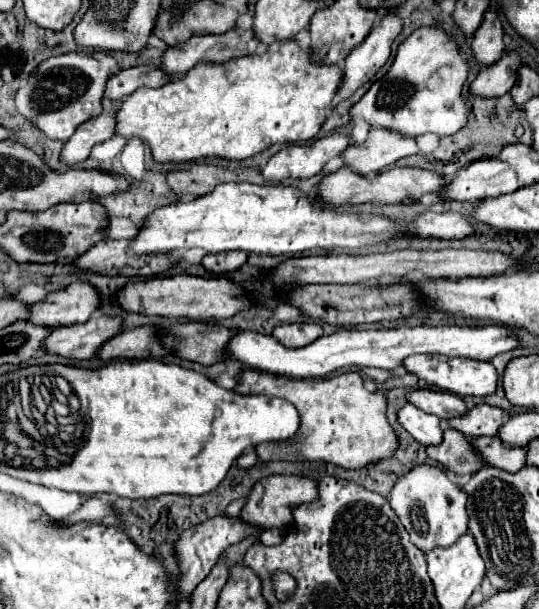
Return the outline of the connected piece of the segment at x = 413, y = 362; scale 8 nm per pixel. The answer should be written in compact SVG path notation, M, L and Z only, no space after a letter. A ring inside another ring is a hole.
M418 354L408 356L404 360L404 368L410 374L416 374L420 380L424 380L430 386L436 386L440 390L458 394L458 396L488 396L496 390L496 368L490 362L480 360L468 360L468 358L448 358L440 354Z

